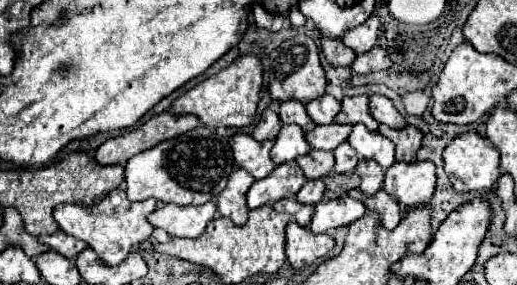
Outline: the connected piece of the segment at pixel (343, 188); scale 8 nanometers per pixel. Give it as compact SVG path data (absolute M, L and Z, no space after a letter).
M331 172L323 178L327 190L325 190L325 200L331 198L339 198L343 194L347 194L351 188L357 188L361 184L361 178L357 174L337 174Z

